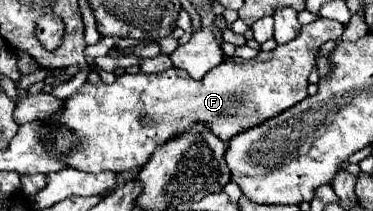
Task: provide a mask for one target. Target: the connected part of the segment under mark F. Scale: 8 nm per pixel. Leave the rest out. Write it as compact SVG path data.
M319 17L317 21L305 25L293 41L279 45L275 51L263 51L257 59L227 57L221 65L217 65L199 81L191 79L187 71L169 69L157 75L147 75L147 73L123 75L117 77L111 85L85 83L79 93L67 99L65 109L51 115L53 123L69 127L75 135L83 139L79 149L73 149L69 155L63 155L63 161L69 167L75 167L79 171L89 171L89 173L139 171L141 167L145 167L149 155L153 155L153 151L157 151L157 147L165 143L165 139L173 139L173 135L179 135L181 131L189 131L189 127L195 127L197 123L205 123L205 127L209 127L209 131L213 131L217 139L229 143L229 139L233 139L235 135L251 127L257 127L267 119L273 119L281 115L285 109L303 101L307 97L307 77L315 65L315 55L319 47L329 39L337 41L341 33L343 33L343 25L339 21Z

